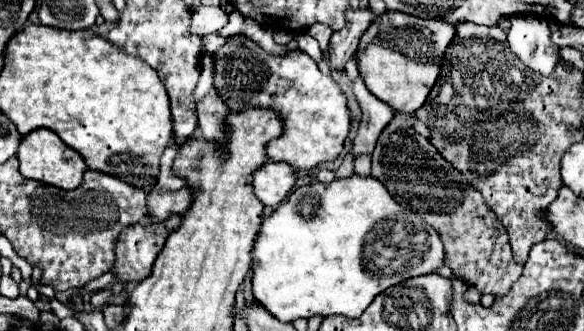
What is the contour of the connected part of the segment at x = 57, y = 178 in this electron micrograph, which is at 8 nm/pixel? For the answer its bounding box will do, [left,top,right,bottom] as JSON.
[17,128,87,190]

